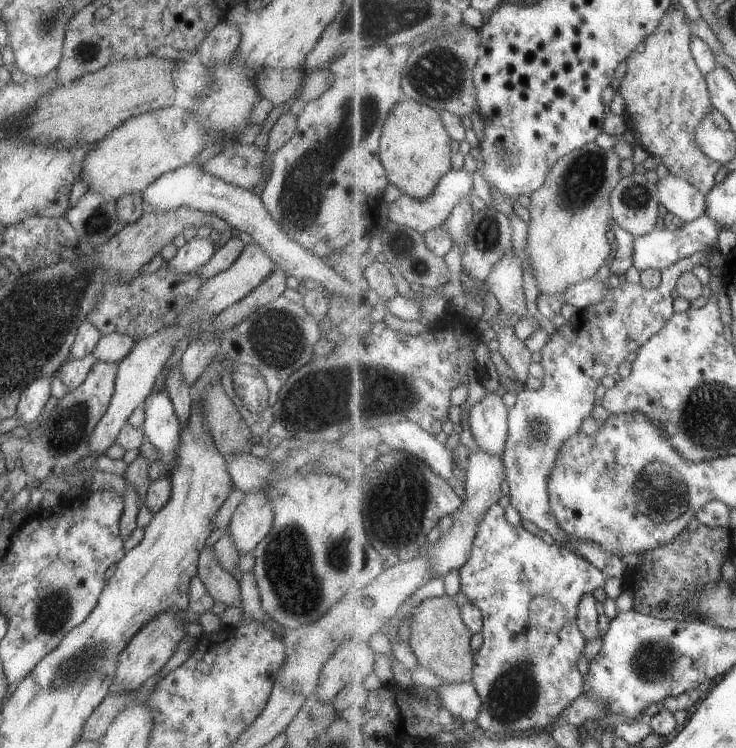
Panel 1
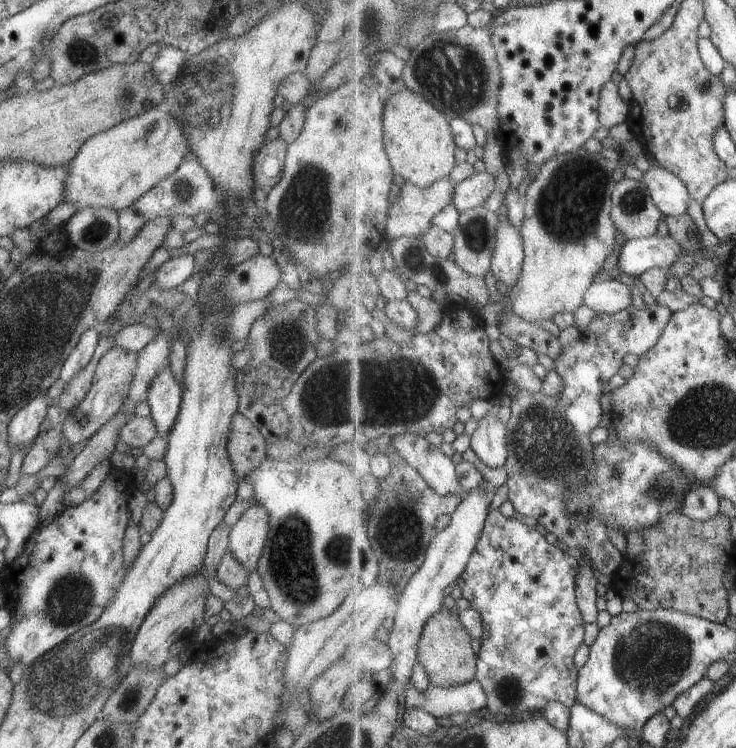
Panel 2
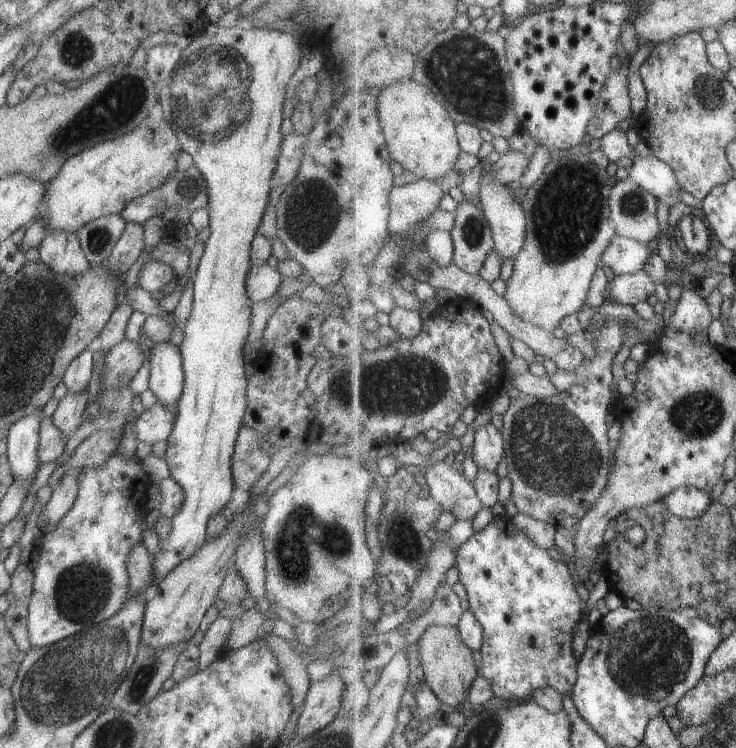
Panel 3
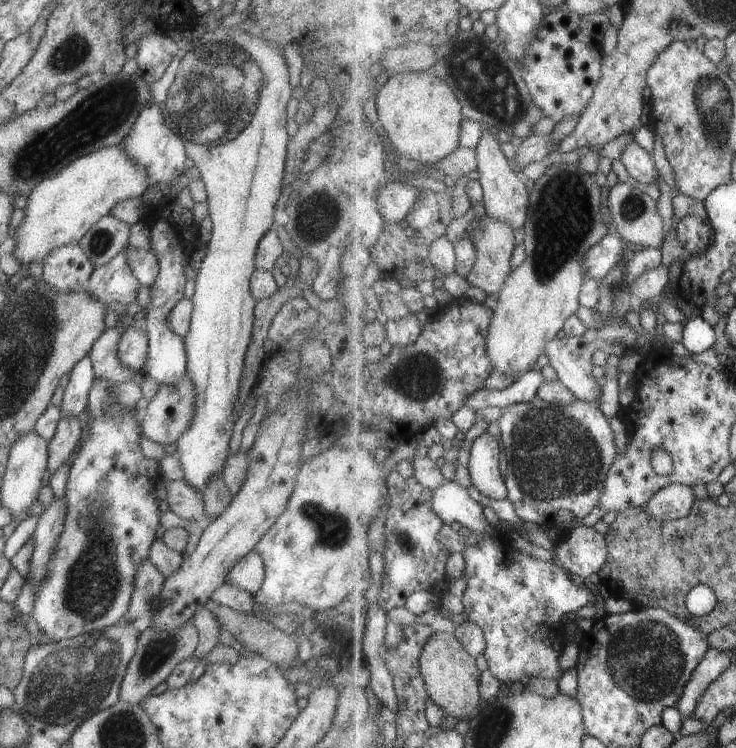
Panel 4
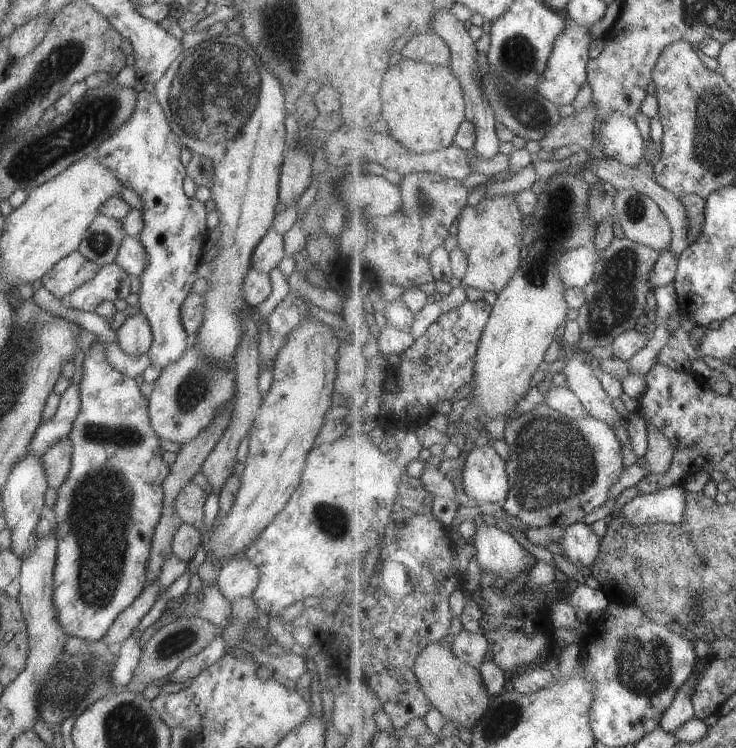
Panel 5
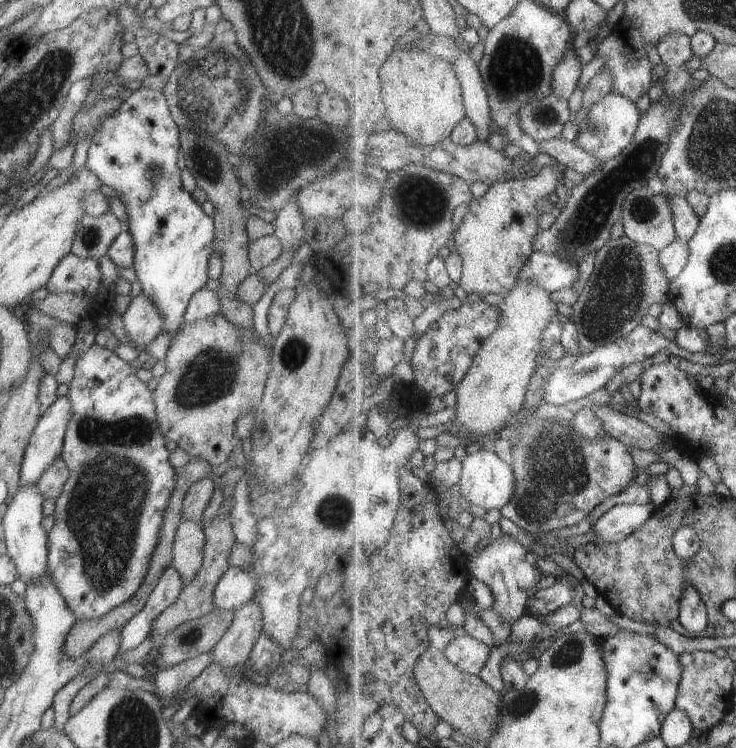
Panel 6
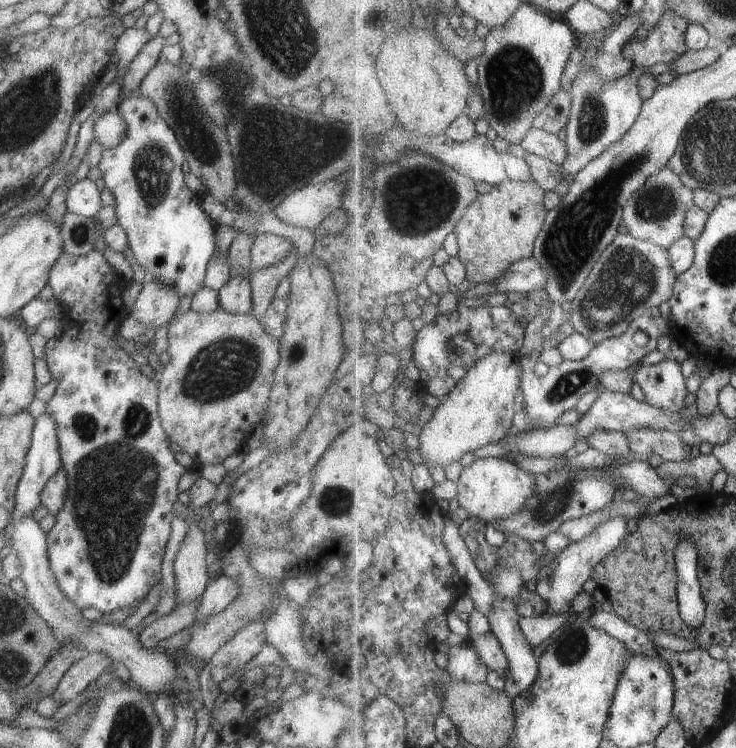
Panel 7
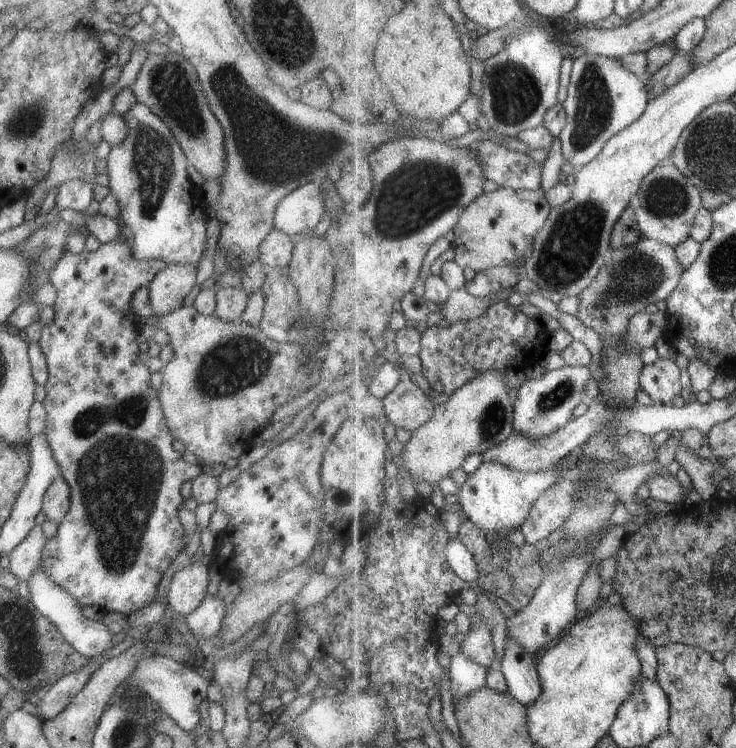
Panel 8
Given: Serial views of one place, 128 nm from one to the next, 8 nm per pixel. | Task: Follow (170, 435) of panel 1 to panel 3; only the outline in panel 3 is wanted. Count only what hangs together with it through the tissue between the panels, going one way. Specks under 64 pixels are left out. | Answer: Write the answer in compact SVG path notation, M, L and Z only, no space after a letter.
M157 341L149 351L149 378L148 389L155 394L157 401L171 408L176 404L182 393L184 372L182 367L182 356L177 345L169 341Z

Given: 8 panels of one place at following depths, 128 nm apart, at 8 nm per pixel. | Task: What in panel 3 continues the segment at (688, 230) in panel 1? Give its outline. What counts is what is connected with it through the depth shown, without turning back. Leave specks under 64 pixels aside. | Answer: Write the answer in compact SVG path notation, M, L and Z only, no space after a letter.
M615 235L602 256L601 267L609 267L615 276L633 274L645 268L652 254L653 250L645 243Z

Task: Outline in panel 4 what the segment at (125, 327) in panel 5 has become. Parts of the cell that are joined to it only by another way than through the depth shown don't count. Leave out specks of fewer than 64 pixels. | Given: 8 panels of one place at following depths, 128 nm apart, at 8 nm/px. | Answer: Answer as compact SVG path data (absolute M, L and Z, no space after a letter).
M128 325L117 345L117 356L123 366L136 373L143 371L148 349L148 338L142 328Z

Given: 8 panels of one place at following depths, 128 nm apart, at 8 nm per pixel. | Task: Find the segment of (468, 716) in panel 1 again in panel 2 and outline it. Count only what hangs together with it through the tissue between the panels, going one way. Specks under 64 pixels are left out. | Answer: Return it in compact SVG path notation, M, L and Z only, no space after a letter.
M477 679L448 689L432 685L427 693L419 692L409 682L405 704L407 708L415 706L439 718L451 716L455 712L466 715L477 712L488 706L488 696Z

